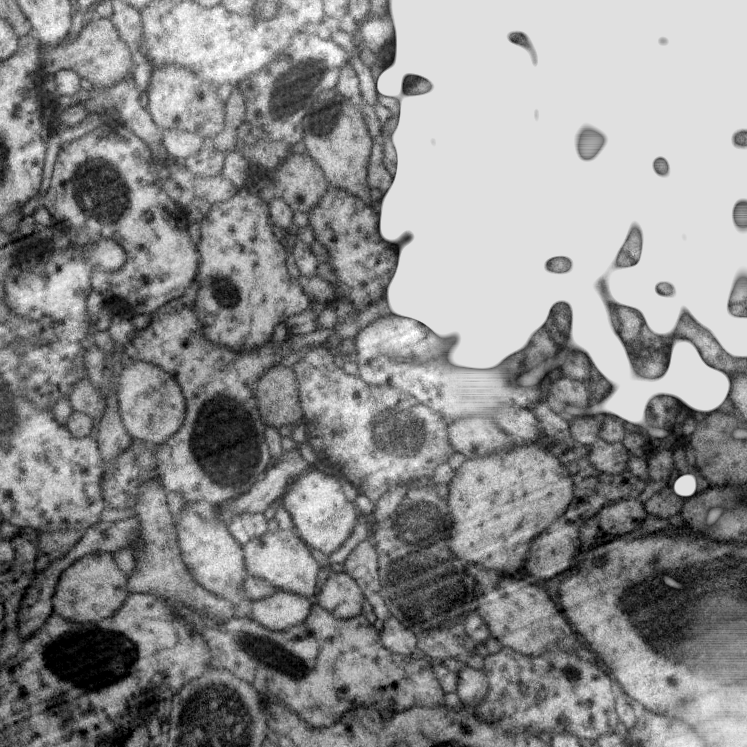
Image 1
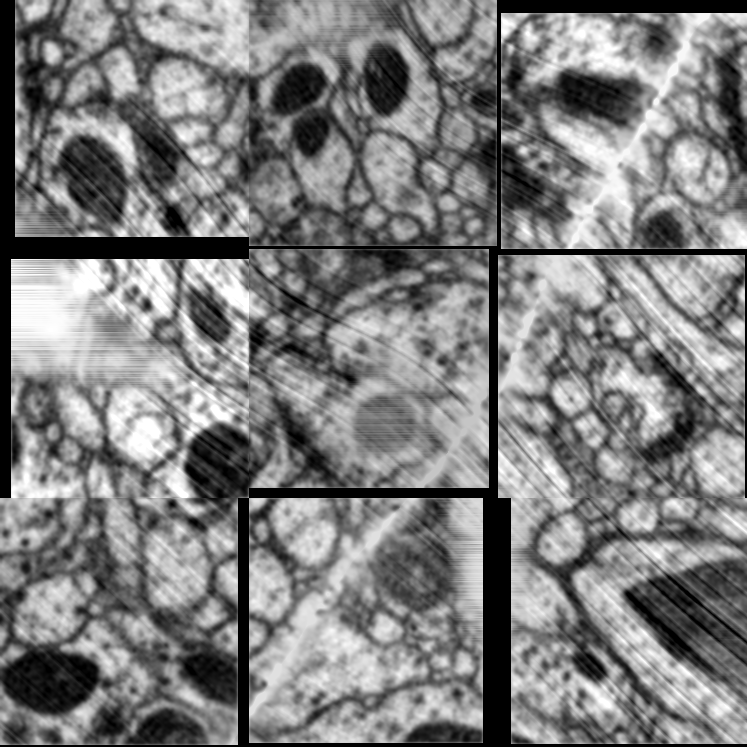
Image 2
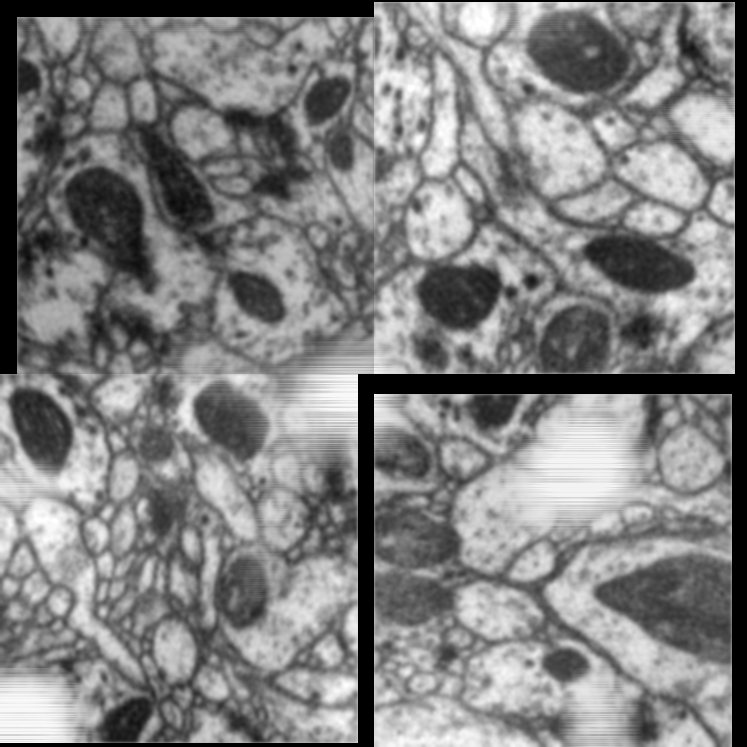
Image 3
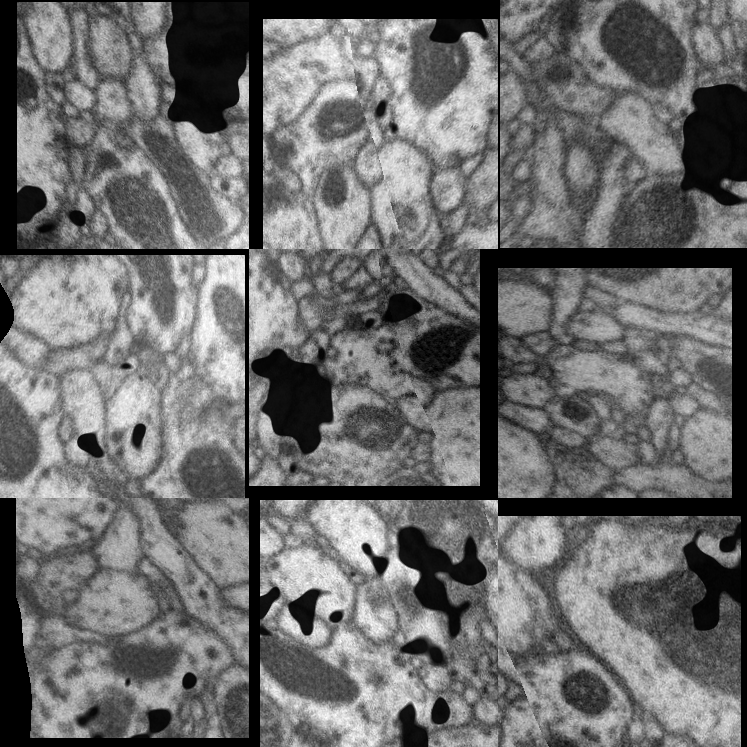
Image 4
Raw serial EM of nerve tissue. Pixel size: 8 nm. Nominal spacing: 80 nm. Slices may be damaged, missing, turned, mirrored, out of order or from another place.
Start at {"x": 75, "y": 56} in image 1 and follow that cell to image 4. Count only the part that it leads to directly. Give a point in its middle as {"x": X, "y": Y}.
{"x": 109, "y": 47}

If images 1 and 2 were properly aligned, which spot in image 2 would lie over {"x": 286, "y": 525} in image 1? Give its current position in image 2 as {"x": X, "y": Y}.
{"x": 263, "y": 539}

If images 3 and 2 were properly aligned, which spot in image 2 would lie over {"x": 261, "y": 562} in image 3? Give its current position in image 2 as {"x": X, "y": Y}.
{"x": 684, "y": 212}

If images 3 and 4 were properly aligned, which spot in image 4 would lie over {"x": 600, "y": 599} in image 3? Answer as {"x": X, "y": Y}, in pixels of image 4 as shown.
{"x": 618, "y": 610}

